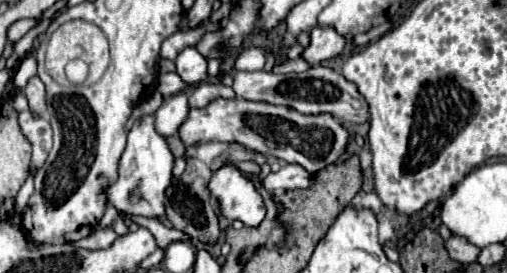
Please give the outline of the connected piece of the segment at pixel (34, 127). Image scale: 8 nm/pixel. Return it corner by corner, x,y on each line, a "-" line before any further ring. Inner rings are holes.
31,111
19,113
19,125
27,141
33,145
33,157
31,157
31,173
35,173
47,159
47,153
51,149
51,125
43,117
37,117

